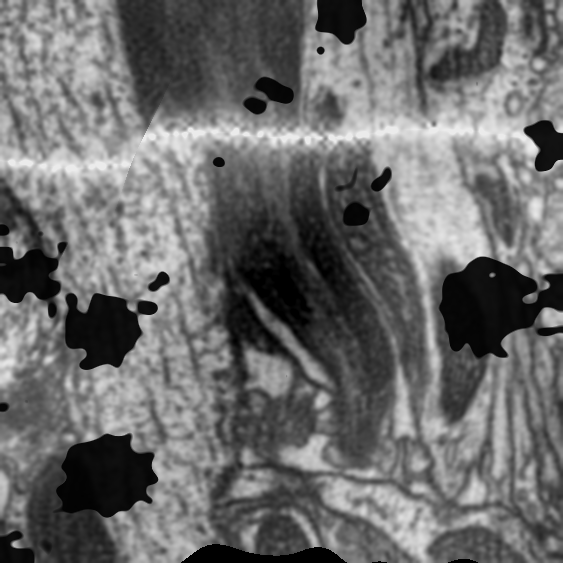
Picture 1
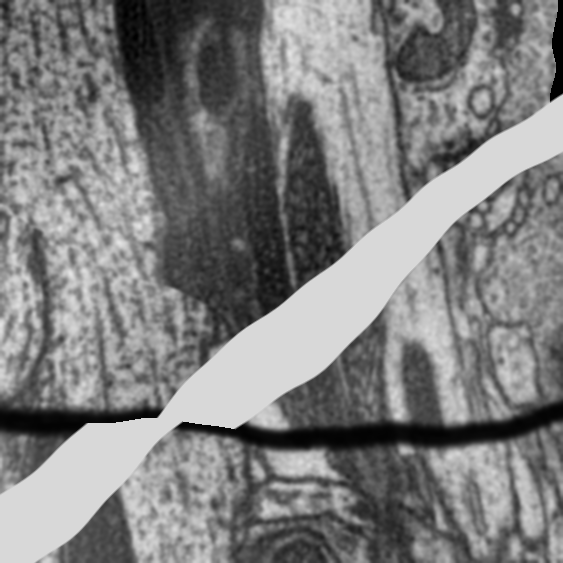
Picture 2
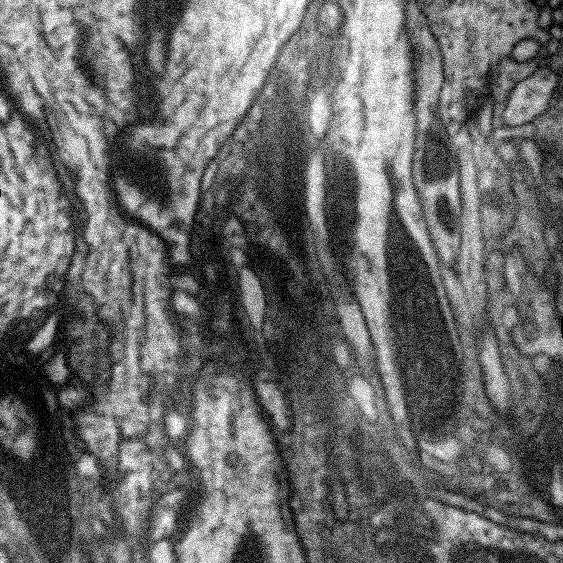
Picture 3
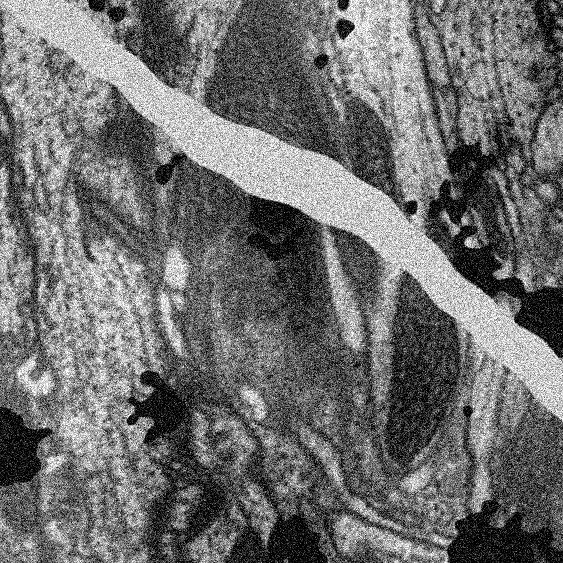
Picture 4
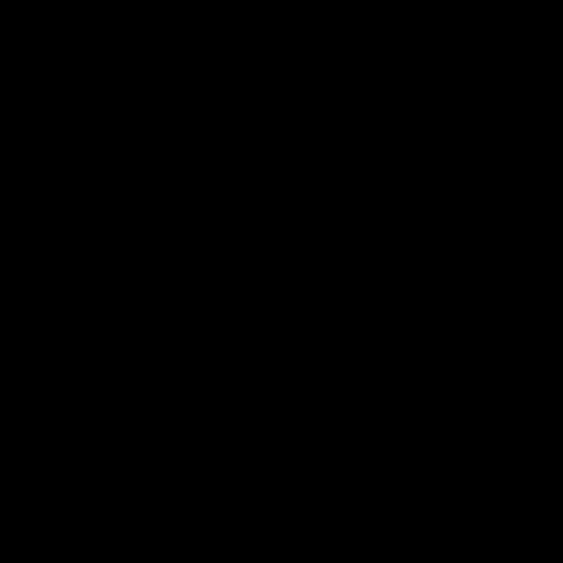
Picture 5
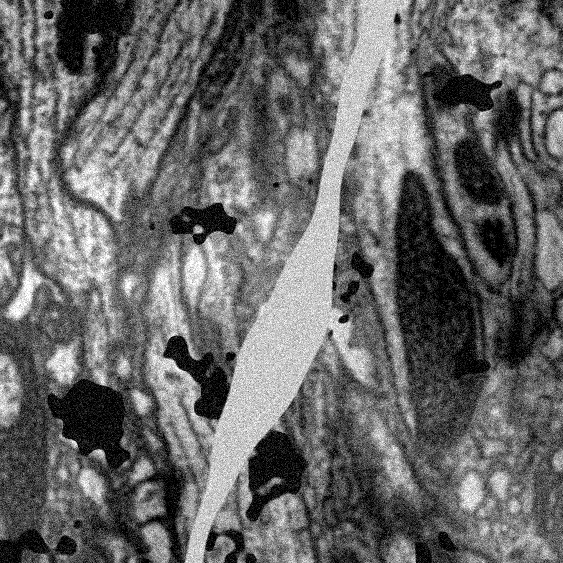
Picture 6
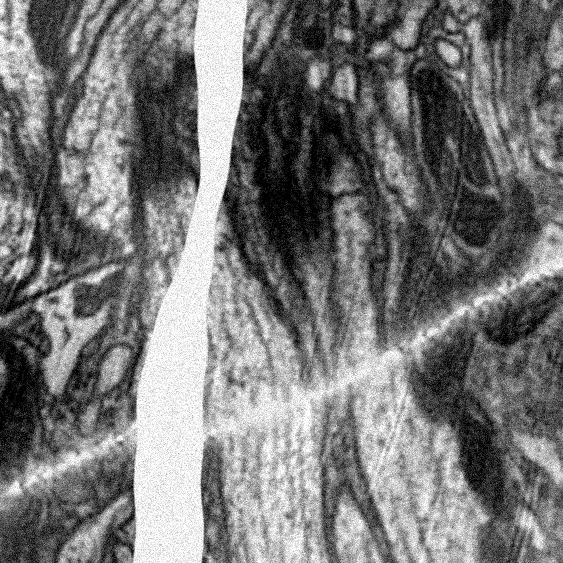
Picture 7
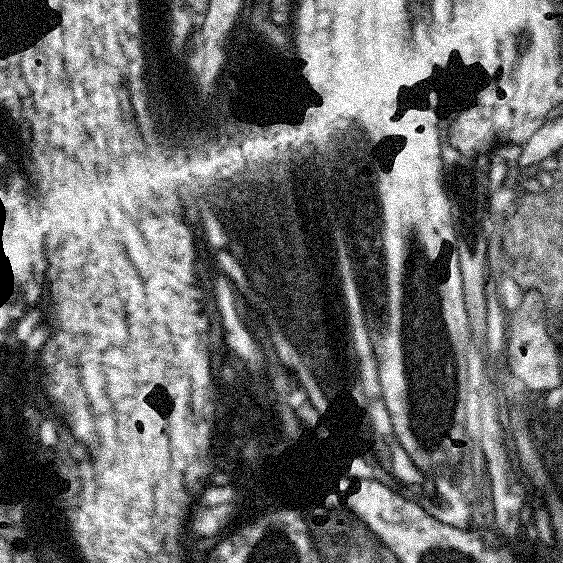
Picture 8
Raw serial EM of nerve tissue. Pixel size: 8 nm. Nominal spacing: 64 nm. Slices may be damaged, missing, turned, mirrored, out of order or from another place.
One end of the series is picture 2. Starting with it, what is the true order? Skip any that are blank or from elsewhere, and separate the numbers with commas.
2, 1, 8, 4, 3, 6, 7

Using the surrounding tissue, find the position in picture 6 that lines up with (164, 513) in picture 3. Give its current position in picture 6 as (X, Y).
(157, 495)

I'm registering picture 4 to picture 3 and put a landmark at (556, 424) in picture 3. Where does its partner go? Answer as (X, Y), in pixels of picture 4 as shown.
(530, 441)

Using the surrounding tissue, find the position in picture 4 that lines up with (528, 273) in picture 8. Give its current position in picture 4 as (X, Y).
(562, 272)

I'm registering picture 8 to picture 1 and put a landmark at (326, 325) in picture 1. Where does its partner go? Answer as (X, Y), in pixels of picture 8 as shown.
(302, 316)

